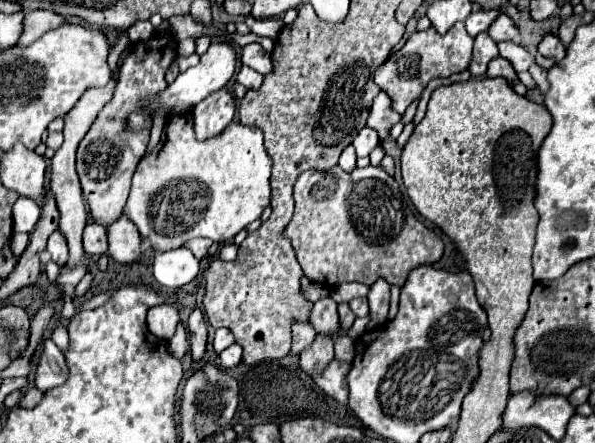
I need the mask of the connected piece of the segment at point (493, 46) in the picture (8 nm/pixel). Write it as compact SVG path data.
M479 33L475 37L475 47L473 47L473 61L469 65L469 73L479 77L487 73L487 65L491 59L499 57L497 43L489 37L489 33Z

